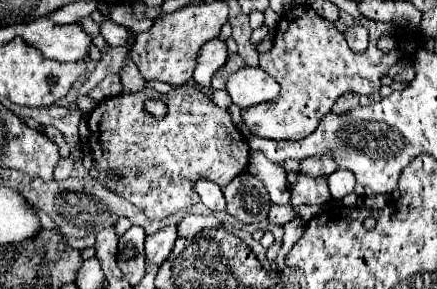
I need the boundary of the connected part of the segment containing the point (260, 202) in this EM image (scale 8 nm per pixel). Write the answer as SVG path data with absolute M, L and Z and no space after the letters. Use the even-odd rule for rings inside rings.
M248 171L234 177L234 181L230 181L230 185L226 185L222 191L226 197L226 211L238 221L260 223L266 219L270 209L268 191Z

